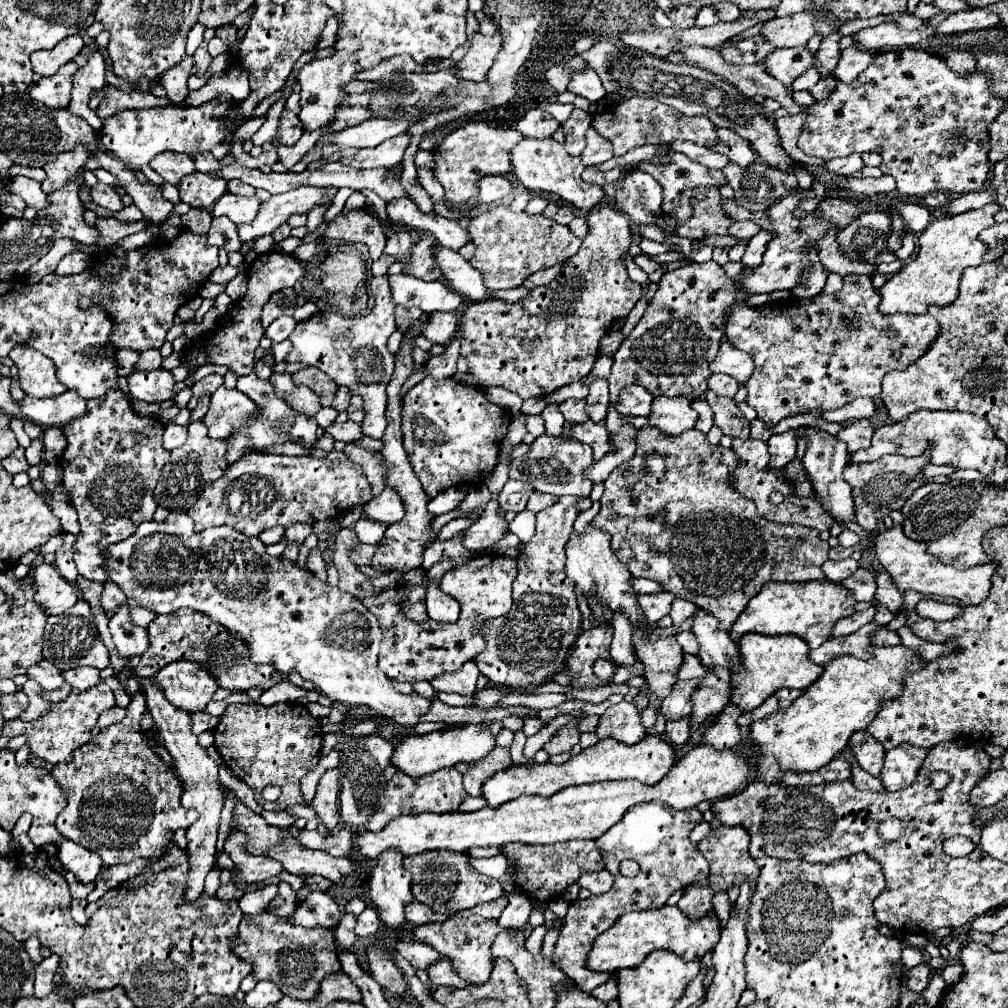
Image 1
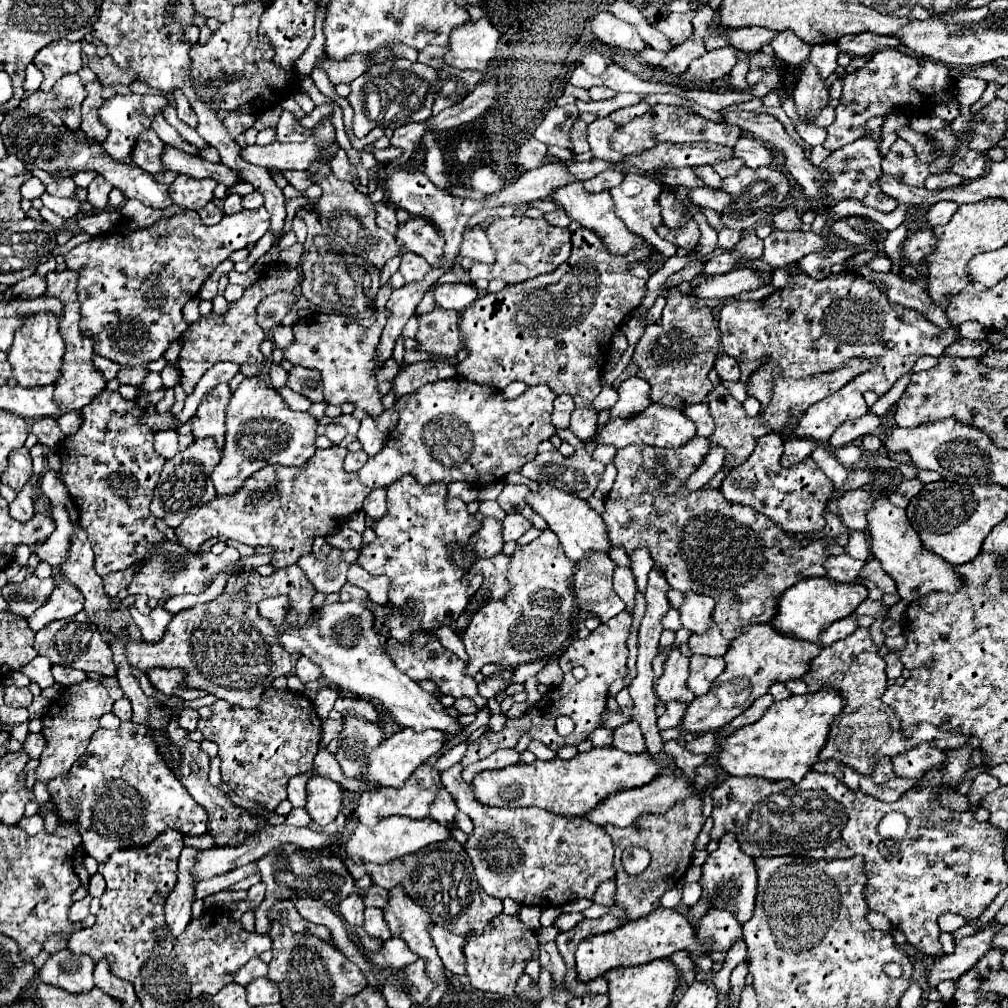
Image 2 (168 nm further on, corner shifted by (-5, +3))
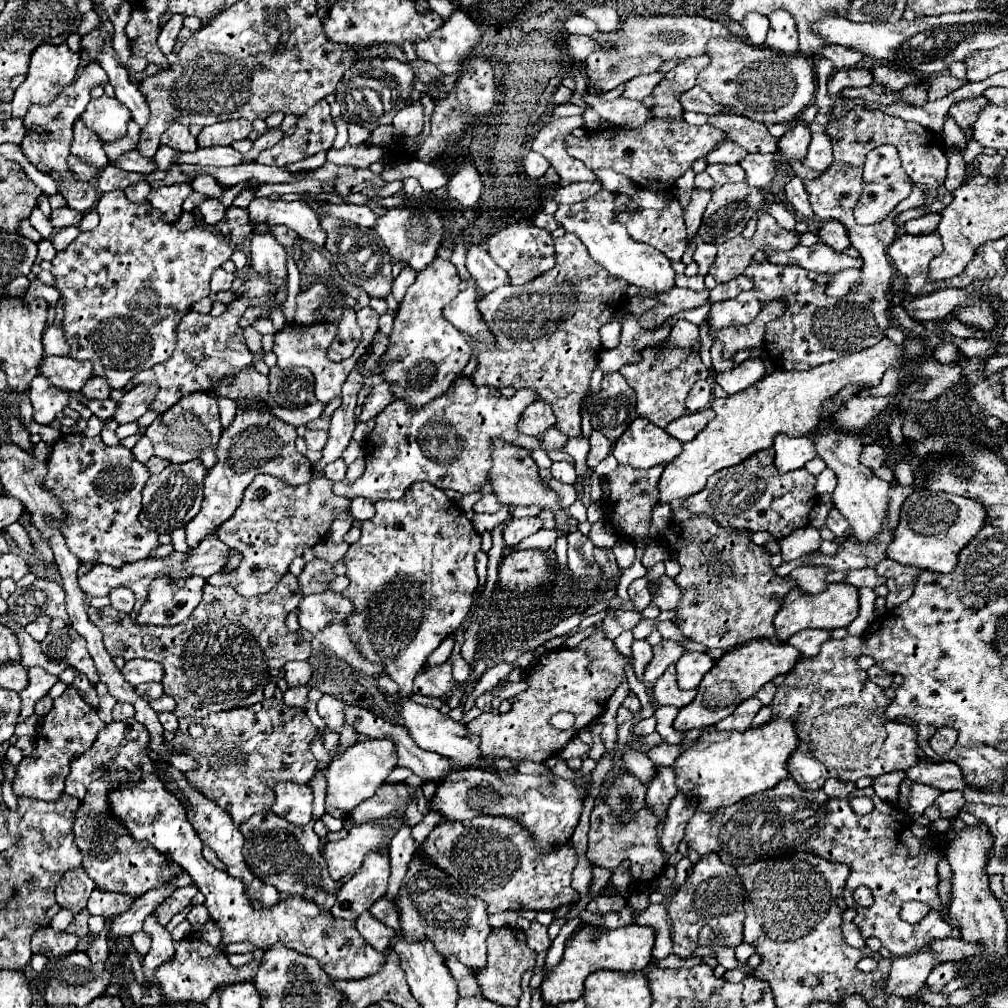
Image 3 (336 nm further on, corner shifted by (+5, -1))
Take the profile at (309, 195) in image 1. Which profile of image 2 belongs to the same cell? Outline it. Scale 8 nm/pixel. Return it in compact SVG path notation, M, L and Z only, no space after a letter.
M266 208L242 210L232 216L224 216L218 224L206 226L200 222L198 212L178 212L172 218L162 218L148 228L132 230L128 224L120 222L106 232L116 240L104 240L104 234L72 248L64 260L68 270L78 274L78 300L80 300L80 330L84 336L94 340L94 352L108 360L116 360L120 366L146 366L164 356L174 340L180 340L188 324L182 318L182 306L194 298L204 284L204 280L216 270L216 266L226 260L234 250L256 244L270 226L270 216Z

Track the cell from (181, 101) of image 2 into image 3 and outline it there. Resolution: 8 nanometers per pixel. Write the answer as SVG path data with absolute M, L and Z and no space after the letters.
M172 122L168 130L162 134L162 144L168 144L180 152L194 152L198 150L196 136L190 134L190 130L178 122Z

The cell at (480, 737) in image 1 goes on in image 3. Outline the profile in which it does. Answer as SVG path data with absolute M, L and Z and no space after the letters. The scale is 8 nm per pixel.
M364 740L348 748L338 760L332 760L326 770L328 782L328 796L326 796L326 810L342 810L352 812L360 802L374 796L374 792L386 782L388 774L394 770L398 760L396 746L392 740Z

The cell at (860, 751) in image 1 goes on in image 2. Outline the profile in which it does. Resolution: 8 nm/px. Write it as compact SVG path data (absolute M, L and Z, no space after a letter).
M880 758L880 762L876 764L876 768L874 768L874 772L872 772L872 780L876 782L876 784L884 784L886 780L890 780L890 778L896 778L896 774L892 772L892 760L890 758Z

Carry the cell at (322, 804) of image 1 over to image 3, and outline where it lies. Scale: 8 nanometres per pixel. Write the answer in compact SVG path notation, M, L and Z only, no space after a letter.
M278 784L274 788L276 792L276 802L272 812L278 814L280 818L296 824L296 826L306 826L312 822L312 802L314 794L310 786L298 786L298 784Z

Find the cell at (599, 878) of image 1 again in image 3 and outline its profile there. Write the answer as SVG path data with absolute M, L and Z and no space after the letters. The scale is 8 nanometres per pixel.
M618 894L618 896L598 896L598 898L588 902L586 910L602 914L602 912L618 912L618 910L622 910L626 906L628 906L628 900Z

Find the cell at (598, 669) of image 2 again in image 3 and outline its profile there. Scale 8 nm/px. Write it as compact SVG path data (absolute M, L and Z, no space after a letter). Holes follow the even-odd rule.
M602 626L594 630L590 638L586 638L576 648L558 648L546 652L540 660L536 660L528 670L524 680L528 682L528 690L510 698L512 708L506 714L482 712L476 720L468 724L468 732L480 738L480 752L484 758L508 758L512 762L526 758L532 762L544 762L546 758L558 754L558 750L576 736L584 726L594 722L606 708L608 698L618 688L618 684L626 678L624 666L626 658L618 654L614 642L606 638ZM556 712L572 712L576 716L576 724L572 730L556 730L550 724L550 718Z

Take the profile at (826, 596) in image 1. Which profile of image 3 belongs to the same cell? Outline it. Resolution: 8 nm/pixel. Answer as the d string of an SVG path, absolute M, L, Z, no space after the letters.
M828 584L828 588L820 594L804 594L798 588L790 590L782 602L780 614L776 616L774 624L776 624L778 640L788 642L788 638L800 630L806 628L834 630L834 628L848 626L856 616L858 616L858 588L850 584Z

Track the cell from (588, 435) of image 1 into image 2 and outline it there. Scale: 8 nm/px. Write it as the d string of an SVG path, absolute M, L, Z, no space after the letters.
M650 404L646 412L642 412L640 416L622 420L610 420L598 436L598 444L612 444L616 448L626 448L630 444L648 444L648 446L658 446L658 448L680 448L684 446L690 438L694 438L696 428L692 424L692 420L688 420L684 416L682 410L676 408L660 408L660 404Z

